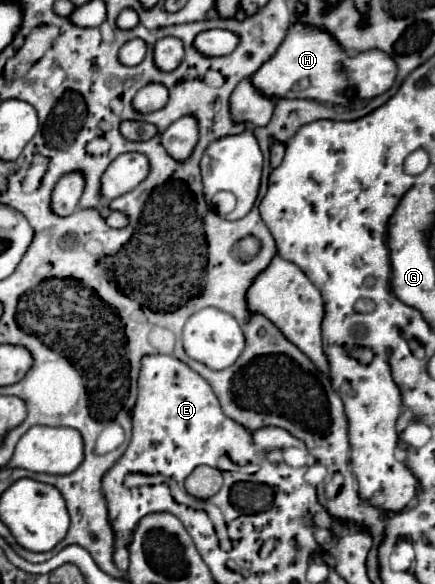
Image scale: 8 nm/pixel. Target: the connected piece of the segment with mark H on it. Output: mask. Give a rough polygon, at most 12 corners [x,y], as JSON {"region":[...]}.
{"region":[[294,20],[250,78],[272,98],[346,106],[384,94],[396,62],[348,54],[332,34]]}

